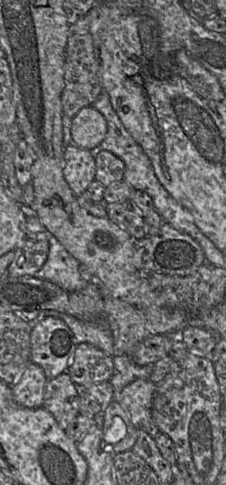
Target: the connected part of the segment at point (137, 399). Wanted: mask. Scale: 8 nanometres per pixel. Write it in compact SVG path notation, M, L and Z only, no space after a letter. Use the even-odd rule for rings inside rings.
M136 379L124 387L120 393L119 403L137 428L152 419L155 386L156 384L150 379Z

